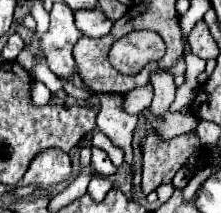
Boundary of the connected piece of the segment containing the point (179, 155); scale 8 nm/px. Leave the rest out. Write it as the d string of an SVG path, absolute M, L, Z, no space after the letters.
M186 132L172 140L156 140L154 134L148 134L140 146L142 146L142 192L148 194L156 190L158 184L172 182L178 168L202 144L196 132Z

